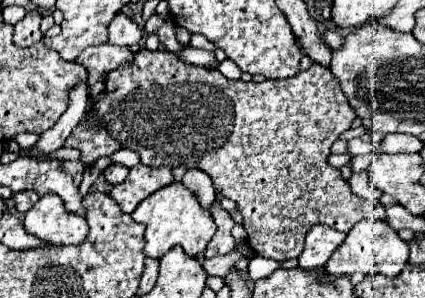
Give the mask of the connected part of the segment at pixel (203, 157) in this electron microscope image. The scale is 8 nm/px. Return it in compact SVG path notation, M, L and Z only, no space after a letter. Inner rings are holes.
M142 49L134 55L134 63L130 63L130 67L120 67L118 71L110 73L110 79L106 79L106 95L102 95L102 101L98 101L98 111L102 111L102 115L106 115L106 129L114 135L114 139L118 139L124 147L136 151L142 159L142 163L150 165L150 167L178 167L178 165L186 165L202 169L204 173L210 175L214 189L220 191L224 197L232 199L238 205L238 211L242 213L244 221L244 229L248 233L248 245L256 251L256 255L260 257L270 257L276 261L286 261L286 259L294 259L302 253L304 249L304 237L310 231L310 227L322 223L328 225L332 229L338 229L342 233L348 233L358 221L362 219L378 219L378 209L382 209L378 203L372 203L372 207L362 207L364 199L356 197L350 191L348 181L342 179L340 171L330 167L326 163L328 155L330 155L330 147L332 143L346 131L350 129L352 121L356 119L354 109L348 105L346 95L340 89L338 79L324 67L316 67L316 63L308 69L308 71L300 71L294 77L288 79L266 79L262 83L254 83L254 81L230 81L226 79L218 69L206 69L206 67L198 67L198 65L186 65L182 63L174 53L166 51L166 49L158 49L158 51L148 51Z

